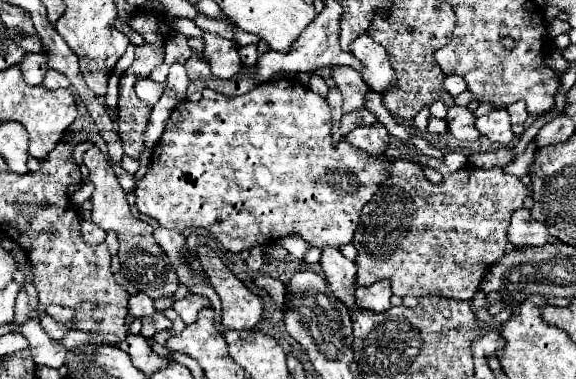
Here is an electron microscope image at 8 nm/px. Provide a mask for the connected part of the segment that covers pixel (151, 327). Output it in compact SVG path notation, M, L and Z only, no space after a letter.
M163 313L147 315L147 317L141 319L141 323L143 323L143 329L141 329L143 337L153 337L157 331L163 331L163 329L171 327L171 321Z

